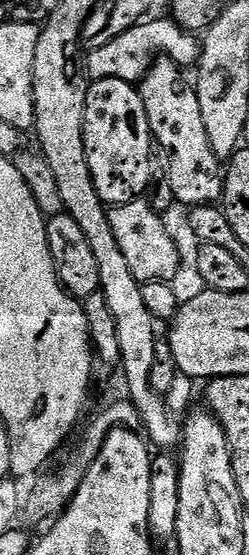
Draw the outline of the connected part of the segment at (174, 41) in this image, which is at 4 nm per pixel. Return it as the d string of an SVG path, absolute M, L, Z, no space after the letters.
M168 16L165 17L159 18L158 21L142 20L140 23L132 25L123 35L115 35L115 39L111 39L111 43L103 43L103 47L89 49L83 57L86 74L93 81L123 79L137 83L153 66L159 55L170 57L175 64L182 67L196 66L197 59L201 55L198 38L194 34L188 33L176 21Z

